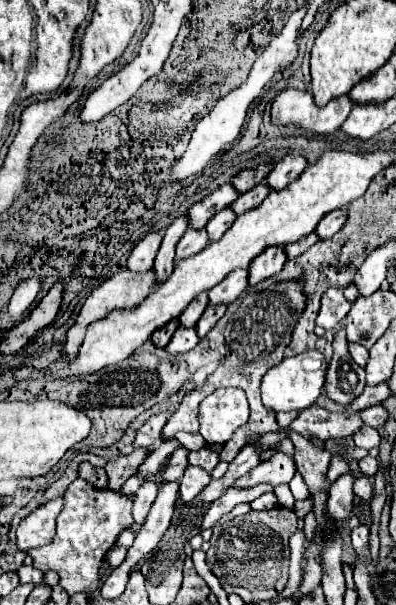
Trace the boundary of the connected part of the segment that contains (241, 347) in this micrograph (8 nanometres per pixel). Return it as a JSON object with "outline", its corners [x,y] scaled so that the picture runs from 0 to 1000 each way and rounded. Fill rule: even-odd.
{"outline":[[[737,463],[737,469],[692,469],[692,476],[672,476],[662,483],[611,486],[591,502],[581,502],[581,529],[566,545],[571,592],[535,615],[535,621],[520,625],[520,631],[505,641],[470,648],[455,674],[419,698],[409,724],[434,724],[449,711],[495,717],[500,668],[556,638],[611,641],[621,648],[631,676],[626,698],[606,704],[586,724],[563,736],[553,749],[556,760],[583,764],[634,721],[659,719],[662,714],[702,714],[707,707],[697,701],[697,684],[687,678],[672,678],[657,661],[657,628],[677,608],[712,598],[717,575],[732,569],[732,555],[742,536],[753,532],[753,522],[763,522],[763,509],[773,509],[773,486],[763,483],[763,469],[753,469],[753,463]]]}

